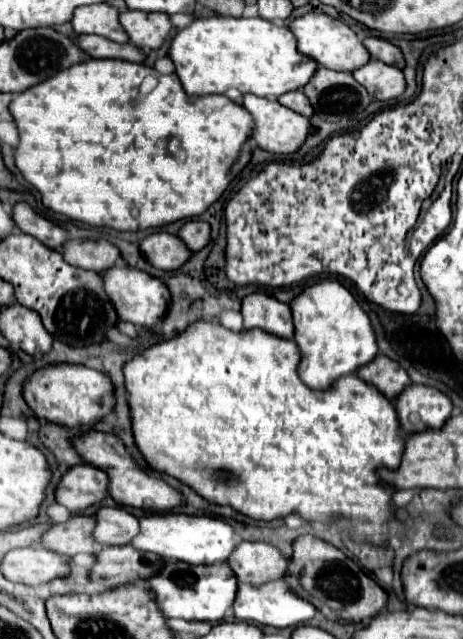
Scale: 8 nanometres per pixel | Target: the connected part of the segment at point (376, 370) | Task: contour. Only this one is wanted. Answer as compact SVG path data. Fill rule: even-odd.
M378 354L376 360L372 360L372 364L360 368L358 376L364 382L376 386L392 402L412 384L408 372L398 362L384 354Z

